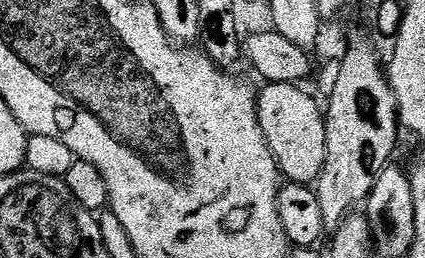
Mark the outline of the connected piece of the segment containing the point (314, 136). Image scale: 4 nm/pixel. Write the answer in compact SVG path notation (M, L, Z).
M266 83L258 91L259 123L261 132L269 144L269 152L273 152L279 173L287 182L314 184L321 176L321 168L325 164L325 128L327 120L325 110L303 91L302 85Z

